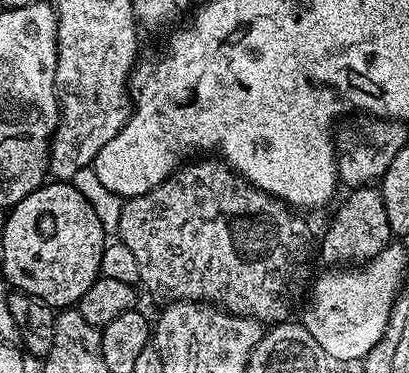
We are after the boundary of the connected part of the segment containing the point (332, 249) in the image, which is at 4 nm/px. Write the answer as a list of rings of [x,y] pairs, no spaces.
[[[378,186],[356,187],[346,192],[343,204],[335,211],[327,232],[323,235],[323,244],[317,251],[323,254],[327,265],[362,265],[374,255],[379,255],[386,247],[392,246],[393,236],[389,229],[389,217],[385,214],[385,201]]]

